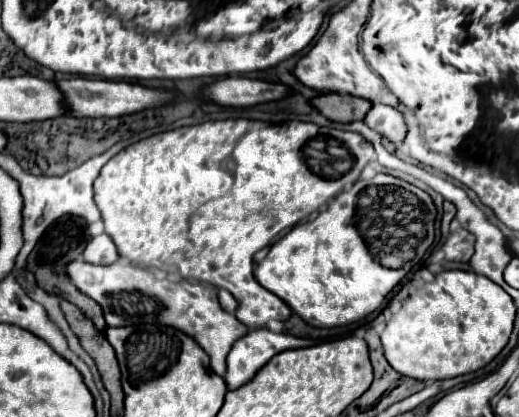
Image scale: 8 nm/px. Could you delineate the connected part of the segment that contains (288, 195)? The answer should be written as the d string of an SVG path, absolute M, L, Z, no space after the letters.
M206 121L152 135L120 151L102 167L94 183L94 201L120 257L228 289L238 301L236 317L246 327L264 327L270 319L286 321L292 311L280 297L266 291L254 279L254 253L264 249L278 233L320 209L336 193L354 185L372 155L374 147L362 135L314 123Z

